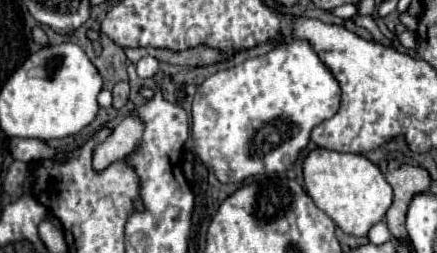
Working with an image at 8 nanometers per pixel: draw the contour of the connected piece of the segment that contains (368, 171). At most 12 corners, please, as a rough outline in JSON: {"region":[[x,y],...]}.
{"region":[[308,151],[308,195],[356,237],[384,219],[392,187],[364,155]]}

